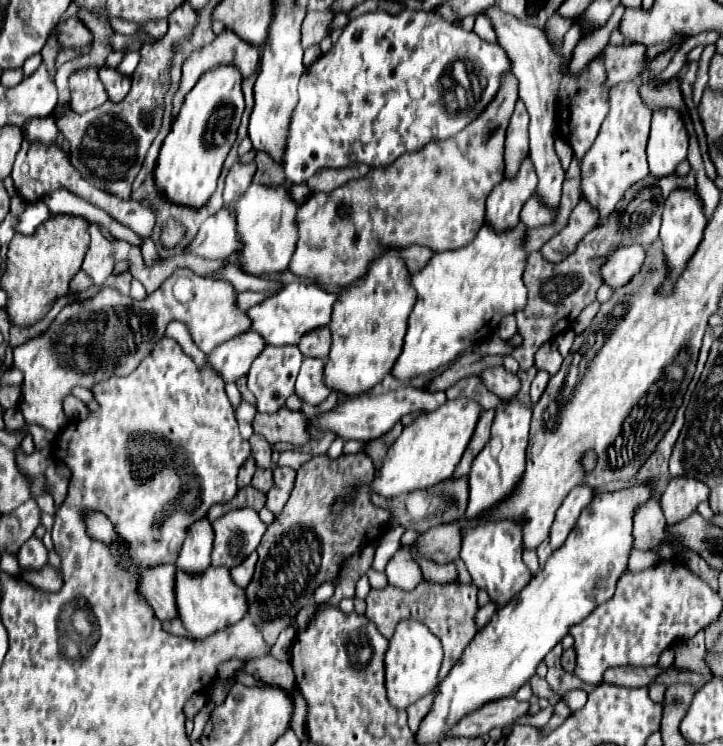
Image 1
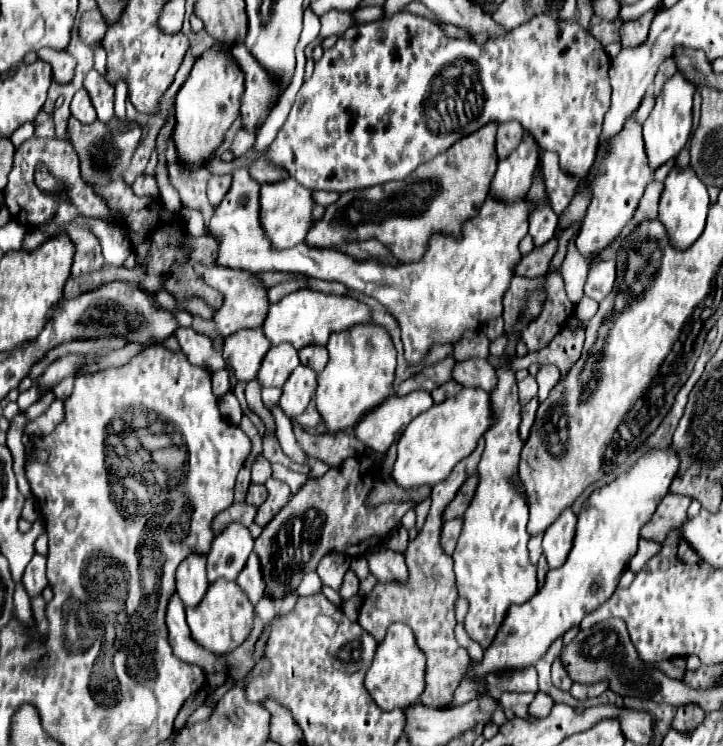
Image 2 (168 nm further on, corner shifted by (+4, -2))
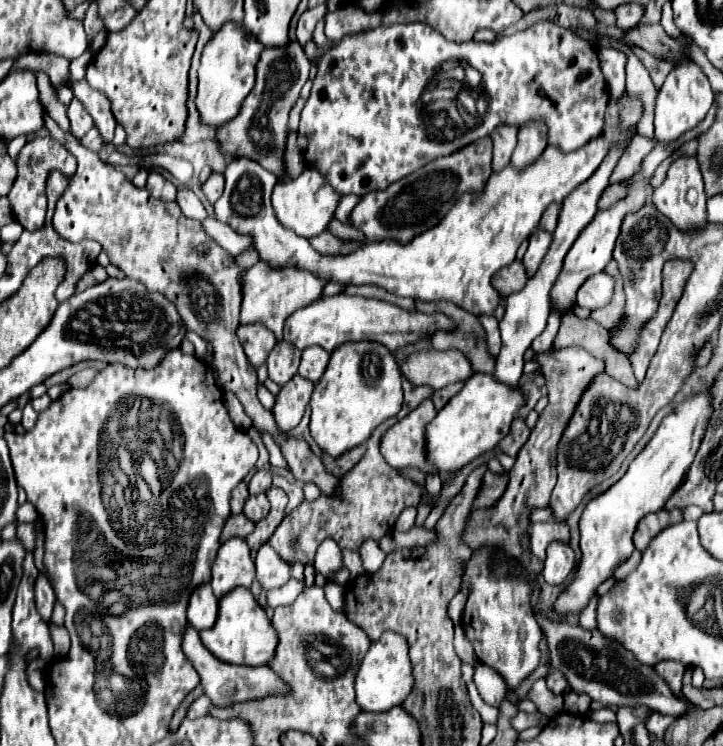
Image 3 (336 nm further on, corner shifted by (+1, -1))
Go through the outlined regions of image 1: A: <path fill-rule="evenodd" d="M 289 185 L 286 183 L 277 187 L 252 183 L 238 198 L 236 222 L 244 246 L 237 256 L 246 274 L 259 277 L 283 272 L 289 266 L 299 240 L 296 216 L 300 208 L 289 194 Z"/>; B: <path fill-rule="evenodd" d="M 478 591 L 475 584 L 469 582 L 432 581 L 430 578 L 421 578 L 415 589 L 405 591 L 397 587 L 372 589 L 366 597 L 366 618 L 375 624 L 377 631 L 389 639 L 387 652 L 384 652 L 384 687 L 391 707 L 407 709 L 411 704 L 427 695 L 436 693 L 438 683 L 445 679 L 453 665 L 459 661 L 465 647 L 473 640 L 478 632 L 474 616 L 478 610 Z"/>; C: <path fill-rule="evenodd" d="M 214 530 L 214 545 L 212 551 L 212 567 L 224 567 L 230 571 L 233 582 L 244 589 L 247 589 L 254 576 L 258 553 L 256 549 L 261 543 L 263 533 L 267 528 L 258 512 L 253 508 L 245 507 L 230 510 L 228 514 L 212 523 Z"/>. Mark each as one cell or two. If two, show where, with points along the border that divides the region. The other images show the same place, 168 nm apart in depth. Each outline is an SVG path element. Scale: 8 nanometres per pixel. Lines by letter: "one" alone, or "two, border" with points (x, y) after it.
A: one
B: two, border (389, 639), (403, 619), (418, 619), (439, 640), (442, 647), (438, 682)
C: two, border (255, 551), (237, 566), (229, 569)

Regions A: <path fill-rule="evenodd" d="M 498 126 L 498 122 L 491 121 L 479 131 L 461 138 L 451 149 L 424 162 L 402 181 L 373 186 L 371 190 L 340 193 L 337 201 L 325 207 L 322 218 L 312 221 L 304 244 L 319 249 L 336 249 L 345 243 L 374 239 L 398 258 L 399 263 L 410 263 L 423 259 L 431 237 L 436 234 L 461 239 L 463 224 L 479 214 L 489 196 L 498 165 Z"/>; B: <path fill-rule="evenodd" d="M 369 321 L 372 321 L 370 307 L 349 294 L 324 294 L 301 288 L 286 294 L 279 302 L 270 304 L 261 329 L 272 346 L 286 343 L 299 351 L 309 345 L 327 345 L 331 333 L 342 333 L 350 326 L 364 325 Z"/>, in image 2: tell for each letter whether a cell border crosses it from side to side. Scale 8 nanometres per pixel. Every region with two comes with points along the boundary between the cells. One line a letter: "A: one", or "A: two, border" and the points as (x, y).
A: one
B: one

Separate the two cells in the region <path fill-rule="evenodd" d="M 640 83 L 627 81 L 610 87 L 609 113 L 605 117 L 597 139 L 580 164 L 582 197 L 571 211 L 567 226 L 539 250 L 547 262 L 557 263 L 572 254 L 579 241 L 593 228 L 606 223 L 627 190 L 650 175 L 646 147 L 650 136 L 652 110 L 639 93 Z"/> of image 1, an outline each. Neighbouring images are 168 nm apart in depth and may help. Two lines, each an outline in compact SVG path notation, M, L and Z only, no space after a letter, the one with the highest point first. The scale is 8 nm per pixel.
M636 81L621 82L610 87L610 95L608 96L609 113L605 117L597 139L580 164L583 173L581 175L582 197L586 197L588 204L597 214L598 225L606 223L616 213L618 203L623 199L623 196L626 196L629 188L634 187L634 184L638 184L639 181L650 175L646 159L646 147L650 136L652 110L642 100L639 88L640 83L636 83Z
M581 197L579 204L571 211L567 226L539 250L547 262L557 263L572 254L579 241L593 228L598 227L597 214L586 197Z

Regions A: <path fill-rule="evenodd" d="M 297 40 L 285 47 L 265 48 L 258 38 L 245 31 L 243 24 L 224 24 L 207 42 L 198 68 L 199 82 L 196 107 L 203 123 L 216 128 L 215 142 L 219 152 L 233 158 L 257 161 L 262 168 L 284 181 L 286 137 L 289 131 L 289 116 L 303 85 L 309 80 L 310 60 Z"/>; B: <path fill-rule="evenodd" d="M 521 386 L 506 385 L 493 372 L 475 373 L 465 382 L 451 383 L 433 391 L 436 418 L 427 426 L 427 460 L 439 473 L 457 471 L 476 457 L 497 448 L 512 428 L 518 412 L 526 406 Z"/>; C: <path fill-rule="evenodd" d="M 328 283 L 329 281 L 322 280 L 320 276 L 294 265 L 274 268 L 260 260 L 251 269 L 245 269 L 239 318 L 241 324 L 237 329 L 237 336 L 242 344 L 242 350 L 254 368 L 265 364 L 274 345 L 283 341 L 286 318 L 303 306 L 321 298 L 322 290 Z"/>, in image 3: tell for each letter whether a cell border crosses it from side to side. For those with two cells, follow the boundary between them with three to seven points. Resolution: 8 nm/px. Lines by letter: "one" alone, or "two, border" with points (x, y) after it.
A: two, border (265, 48), (260, 53), (255, 65), (253, 86), (239, 105), (237, 113), (216, 128)
B: two, border (464, 382), (459, 391), (437, 412)
C: two, border (241, 324), (253, 322), (264, 324), (274, 334), (277, 341)

